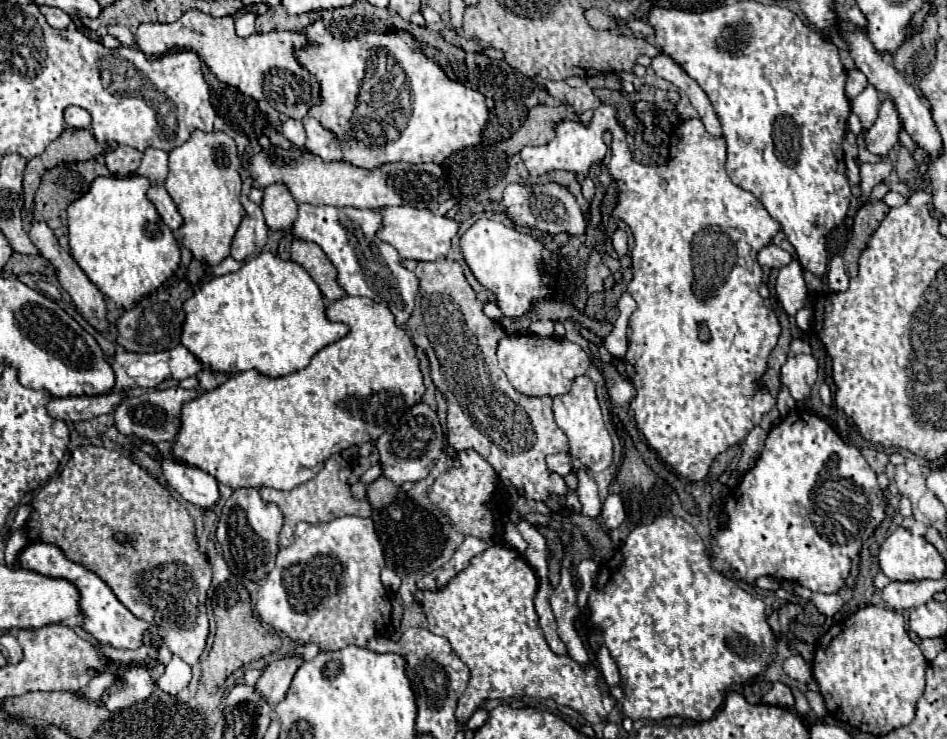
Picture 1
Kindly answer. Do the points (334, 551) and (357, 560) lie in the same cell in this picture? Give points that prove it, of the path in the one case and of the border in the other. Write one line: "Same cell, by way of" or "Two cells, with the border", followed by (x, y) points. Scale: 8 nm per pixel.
Same cell, by way of (348, 555)

